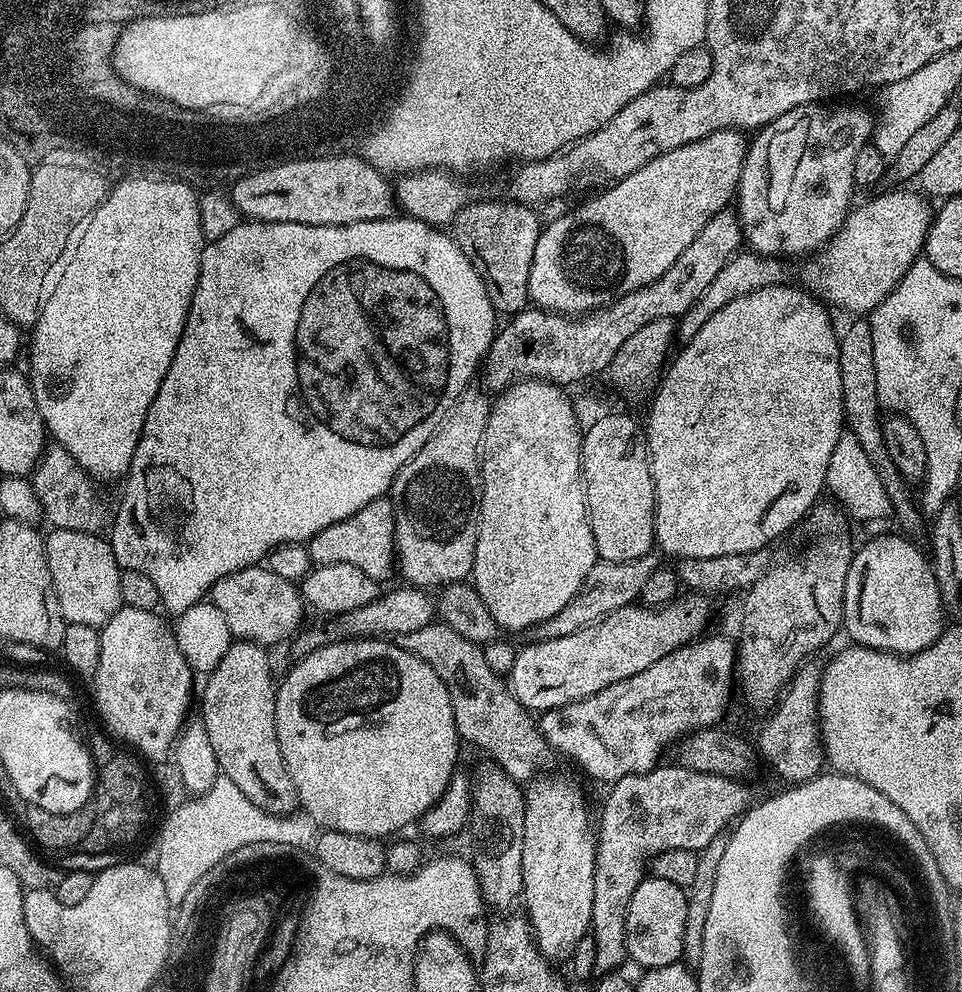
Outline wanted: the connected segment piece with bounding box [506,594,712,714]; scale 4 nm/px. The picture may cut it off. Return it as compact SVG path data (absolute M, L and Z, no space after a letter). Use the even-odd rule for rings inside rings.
M704 594L684 595L663 606L641 606L636 602L630 603L576 633L553 640L529 642L525 648L521 647L517 651L514 666L506 674L506 683L512 689L514 698L518 698L520 705L529 712L543 714L563 710L576 700L586 698L590 694L598 694L598 690L614 686L614 682L622 682L622 678L634 678L634 674L642 674L646 666L654 666L658 658L666 658L666 654L670 654L676 648L691 644L705 631L703 628L707 626L708 619L712 616L712 604L708 601L711 599Z

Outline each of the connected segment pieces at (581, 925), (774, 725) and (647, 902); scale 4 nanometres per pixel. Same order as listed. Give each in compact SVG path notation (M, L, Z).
M537 778L524 793L524 829L522 830L522 908L541 956L549 962L567 961L574 946L589 935L594 910L594 866L596 842L594 828L588 825L584 796L568 780Z
M805 662L796 669L796 675L784 689L777 705L771 709L768 721L756 736L755 747L762 757L789 785L805 784L821 775L825 767L824 739L820 736L820 678L821 665Z
M649 875L640 881L640 885L630 894L630 902L626 906L626 950L627 959L633 960L640 970L661 968L681 963L684 955L684 939L686 938L686 902L685 889L674 886L674 882L666 882L666 878Z

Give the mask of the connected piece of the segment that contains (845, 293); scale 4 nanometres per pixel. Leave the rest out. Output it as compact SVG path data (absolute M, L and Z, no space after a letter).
M916 190L884 192L865 204L857 203L823 251L803 261L803 283L812 290L820 284L823 299L829 305L837 304L848 312L856 312L852 314L875 312L896 289L912 263L921 259L934 215L927 203L929 201Z

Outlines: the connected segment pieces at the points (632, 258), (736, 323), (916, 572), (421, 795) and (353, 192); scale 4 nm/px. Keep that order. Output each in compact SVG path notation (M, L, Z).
M727 128L721 132L710 134L698 142L683 144L678 150L670 150L666 154L654 157L650 162L646 162L646 166L634 170L634 174L624 176L615 181L611 185L613 188L608 188L605 192L600 192L597 196L590 197L585 204L580 204L577 208L572 208L569 212L562 213L557 220L552 220L549 224L547 221L540 229L538 246L534 246L534 262L530 262L529 301L535 307L543 308L545 312L555 312L569 318L579 318L587 313L595 312L597 308L607 308L609 304L613 304L618 298L622 298L642 286L652 284L658 278L662 278L662 274L666 274L666 270L670 270L670 266L674 266L674 262L678 262L678 254L682 254L682 250L686 250L686 246L690 246L690 242L694 242L694 238L698 238L698 234L706 226L706 222L710 222L710 218L714 214L725 211L729 207L728 199L731 196L733 199L737 195L742 166L748 153L749 143L749 137L743 131Z
M790 284L766 286L762 290L754 290L754 294L734 298L734 302L726 302L726 306L722 306L722 310L718 310L718 314L707 320L706 326L702 326L702 330L683 345L684 349L675 353L676 361L674 356L654 389L652 405L648 408L648 428L646 424L648 464L652 468L656 491L656 544L668 556L676 556L680 560L715 558L767 549L771 540L790 531L799 520L803 521L821 499L820 491L825 491L830 454L834 454L838 438L846 431L842 373L838 370L840 342L838 332L832 329L829 309L819 299L816 301L811 291L803 287L791 288Z
M903 534L876 536L855 549L852 565L846 574L843 631L853 645L892 652L895 656L913 656L936 644L946 627L946 605L940 600L935 571L929 557L915 548L913 541Z
M361 638L361 639L359 639L359 640L349 640L349 639L347 639L347 640L340 640L340 641L338 641L338 643L336 643L336 644L328 644L328 645L327 645L327 646L326 646L326 647L324 647L324 648L319 648L319 649L318 649L318 650L314 650L314 651L313 651L313 652L310 652L310 653L308 653L308 655L306 655L306 656L302 656L302 657L299 657L299 659L297 659L297 660L296 660L296 661L295 661L295 662L296 662L296 663L297 663L297 664L296 664L296 665L294 665L294 666L293 666L293 668L292 668L292 669L290 669L290 670L289 670L289 672L288 672L288 673L286 673L286 674L285 674L285 676L284 676L284 681L283 681L283 680L282 680L282 679L281 679L281 680L280 680L280 681L279 681L279 684L278 684L278 687L277 687L277 689L276 689L276 729L277 729L277 730L278 730L278 742L279 742L279 743L280 743L280 749L281 749L281 750L282 750L282 758L283 758L283 759L284 759L284 761L285 761L285 762L286 762L286 770L287 770L287 771L288 771L288 773L289 773L289 774L290 774L290 778L291 778L291 779L292 779L292 781L293 781L293 782L294 782L294 786L295 786L295 787L296 787L296 799L297 799L297 801L298 801L298 804L299 804L299 807L300 807L300 808L301 808L301 809L303 809L303 811L304 811L304 812L305 812L305 813L306 813L306 814L307 814L307 815L308 815L308 817L310 817L310 818L311 818L311 820L314 820L314 821L316 821L316 823L317 823L317 825L319 825L319 827L320 827L320 828L321 828L321 829L324 829L324 830L338 830L338 831L339 831L339 832L345 832L345 833L346 833L346 834L358 834L358 835L359 835L359 836L371 836L371 837L373 837L373 838L385 838L385 837L384 837L384 836L388 836L388 835L389 835L389 836L388 836L388 837L391 837L391 836L392 836L392 835L393 835L393 834L396 834L396 833L392 833L392 834L391 834L391 832L396 832L396 831L398 831L398 830L399 830L399 828L404 828L404 827L406 827L406 826L407 826L407 824L412 824L412 825L415 825L415 824L416 824L416 823L417 823L417 821L419 821L419 819L420 819L420 817L421 817L421 816L424 816L424 815L425 815L425 814L426 814L426 810L430 810L430 806L434 806L434 802L438 802L438 798L442 798L442 794L443 794L443 793L444 793L444 791L445 791L445 790L446 790L446 786L447 786L447 785L448 785L448 784L449 784L449 782L450 782L450 781L451 781L451 780L452 780L452 778L453 778L453 775L454 775L454 773L455 773L455 772L456 772L456 771L457 771L457 768L456 768L456 755L458 755L458 754L459 754L459 752L460 752L460 748L461 748L461 749L462 749L462 744L461 744L461 741L460 741L460 740L459 740L459 739L458 739L458 737L457 737L457 734L456 734L456 727L455 727L455 726L454 726L454 706L450 706L450 694L449 694L449 693L448 693L448 691L447 691L447 690L446 690L446 686L445 686L445 685L444 685L444 683L443 683L443 682L442 682L442 678L438 678L438 674L434 674L434 670L433 670L433 669L432 669L432 668L431 668L431 667L430 667L430 666L426 666L426 662L422 662L422 658L418 658L418 657L417 657L417 656L415 656L415 655L414 655L414 654L410 654L410 653L409 653L409 652L407 652L407 651L406 651L406 650L402 650L402 649L401 649L401 648L399 648L399 647L398 647L398 645L397 645L397 644L395 644L395 642L389 642L389 641L388 641L388 640L387 640L387 639L384 639L384 638Z
M361 156L312 157L308 161L294 161L284 168L244 180L236 188L232 204L241 217L252 222L286 222L287 224L309 224L310 226L342 226L354 222L386 220L397 211L398 201L389 177L373 165L368 165Z

